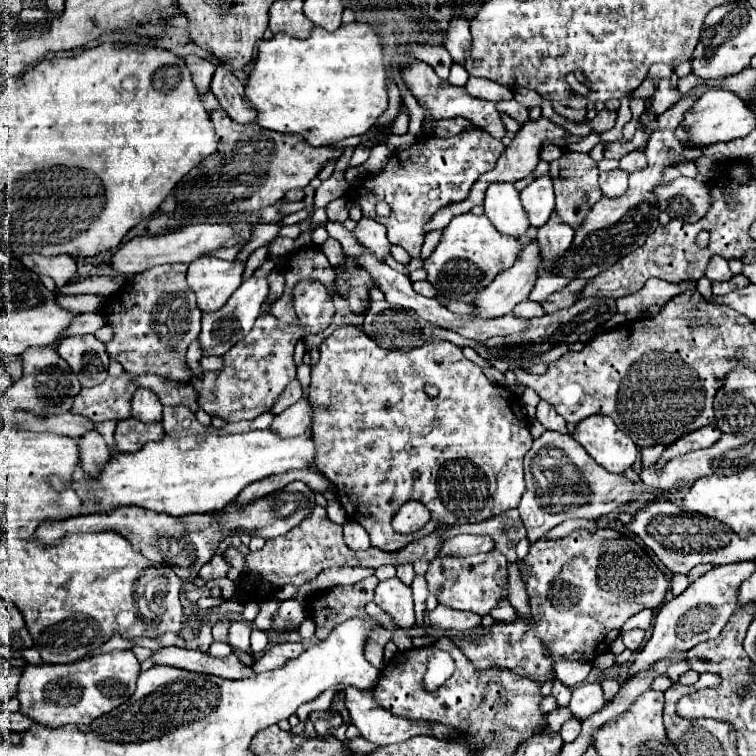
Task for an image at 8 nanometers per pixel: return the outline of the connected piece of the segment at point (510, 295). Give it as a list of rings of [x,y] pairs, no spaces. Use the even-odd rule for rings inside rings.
[[[531,239],[513,267],[501,271],[489,287],[485,287],[479,297],[475,299],[477,311],[481,317],[501,317],[511,313],[511,309],[525,301],[539,277],[539,261],[541,261],[541,247],[537,239]]]

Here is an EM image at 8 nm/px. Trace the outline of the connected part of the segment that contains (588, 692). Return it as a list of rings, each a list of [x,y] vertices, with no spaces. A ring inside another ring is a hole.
[[[579,683],[573,687],[571,693],[571,701],[569,701],[569,711],[577,717],[577,719],[587,719],[591,717],[595,711],[599,711],[605,703],[603,691],[599,683]]]

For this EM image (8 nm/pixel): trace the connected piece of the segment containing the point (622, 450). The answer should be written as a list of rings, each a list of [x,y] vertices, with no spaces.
[[[595,415],[583,419],[573,437],[601,467],[611,473],[625,473],[637,459],[637,445],[609,417]]]

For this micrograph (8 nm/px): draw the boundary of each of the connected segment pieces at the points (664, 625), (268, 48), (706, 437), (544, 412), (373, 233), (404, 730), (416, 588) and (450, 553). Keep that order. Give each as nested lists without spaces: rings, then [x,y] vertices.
[[[753,561],[713,567],[709,573],[693,581],[681,595],[663,603],[655,617],[653,635],[647,641],[647,645],[639,651],[635,663],[629,667],[629,677],[643,671],[643,667],[651,667],[651,663],[663,659],[663,655],[669,655],[671,651],[681,651],[681,649],[687,651],[697,643],[717,637],[721,629],[727,625],[733,611],[737,609],[735,587],[739,587],[739,583],[743,583],[743,579],[747,579],[747,575],[751,575],[753,569],[755,569]]]
[[[353,21],[343,23],[337,31],[325,31],[323,27],[313,27],[311,35],[305,39],[291,37],[285,33],[273,35],[261,41],[261,55],[257,53],[255,67],[251,69],[247,81],[247,97],[251,105],[259,111],[257,123],[265,129],[279,133],[297,133],[313,147],[331,145],[335,141],[367,133],[387,109],[387,65],[383,61],[381,33],[375,25]]]
[[[707,425],[707,427],[701,427],[699,431],[693,431],[691,435],[685,435],[683,439],[677,439],[675,443],[671,443],[669,447],[665,447],[663,455],[659,457],[659,461],[667,461],[667,459],[673,459],[677,455],[685,455],[689,451],[697,451],[697,449],[705,449],[705,447],[711,447],[717,439],[721,437],[721,431],[715,427],[715,425]]]
[[[539,401],[537,405],[537,421],[551,431],[559,431],[559,433],[567,433],[567,423],[565,419],[555,411],[555,407],[551,407],[547,401]]]
[[[363,217],[357,227],[353,229],[355,239],[361,247],[369,249],[379,261],[385,261],[385,257],[391,253],[391,243],[387,241],[387,231],[383,225],[379,225],[373,219]]]
[[[347,687],[345,689],[345,705],[351,713],[351,721],[353,725],[359,729],[361,737],[375,743],[375,745],[391,745],[391,743],[399,743],[399,741],[407,741],[415,735],[435,735],[435,737],[451,737],[451,729],[443,727],[439,723],[421,723],[421,721],[409,721],[403,717],[395,717],[389,711],[383,711],[383,707],[379,707],[373,699],[371,699],[371,689],[363,689],[359,691],[357,687]]]
[[[415,575],[413,583],[411,583],[411,589],[413,589],[413,597],[415,597],[416,624],[423,631],[426,631],[424,613],[425,599],[427,599],[427,579],[425,579],[425,575]]]
[[[457,535],[445,541],[435,557],[469,557],[475,553],[487,553],[491,549],[493,549],[493,541],[489,537]]]

